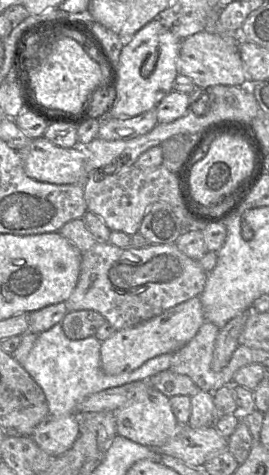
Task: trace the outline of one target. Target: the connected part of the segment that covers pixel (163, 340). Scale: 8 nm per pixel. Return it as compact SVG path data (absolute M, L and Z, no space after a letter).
M199 296L193 297L163 313L130 328L117 330L111 337L101 342L101 369L108 375L136 370L149 359L174 353L185 346L205 322Z

